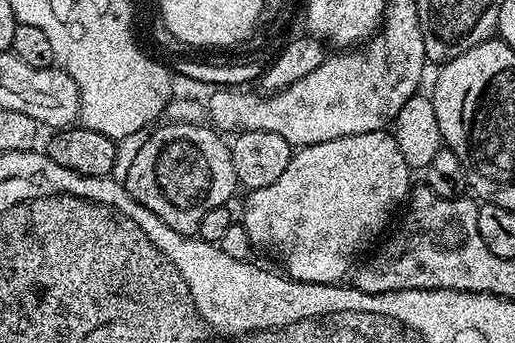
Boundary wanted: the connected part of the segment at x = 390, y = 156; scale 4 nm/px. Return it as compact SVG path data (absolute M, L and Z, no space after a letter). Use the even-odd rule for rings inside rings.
M377 129L328 143L303 145L291 156L276 183L245 194L246 206L242 209L240 223L248 231L255 250L271 253L283 265L285 276L313 285L333 285L355 268L354 256L389 223L398 208L403 208L412 192L410 177L412 171L400 151L400 143L396 143L390 131Z

